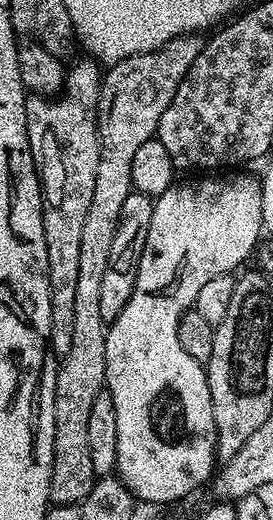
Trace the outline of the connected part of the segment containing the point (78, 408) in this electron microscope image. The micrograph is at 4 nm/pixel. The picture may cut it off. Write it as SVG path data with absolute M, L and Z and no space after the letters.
M200 34L180 35L167 45L154 51L139 53L127 57L123 61L112 64L104 72L101 81L101 92L97 102L97 132L99 133L99 169L95 169L95 193L91 193L91 206L87 209L87 218L83 220L83 234L79 248L79 277L75 288L75 326L71 337L71 349L60 356L61 368L57 371L57 380L53 383L53 460L51 460L50 504L78 503L91 493L93 484L98 478L91 465L91 448L87 445L87 428L91 404L105 387L105 370L107 369L107 320L103 317L99 306L103 272L107 270L107 261L111 258L111 244L115 237L115 229L119 225L119 213L123 213L123 204L127 197L134 194L131 181L131 164L135 152L148 139L154 138L159 125L159 117L171 105L171 97L175 97L175 89L179 89L179 81L191 69L195 57L205 48L206 40Z

